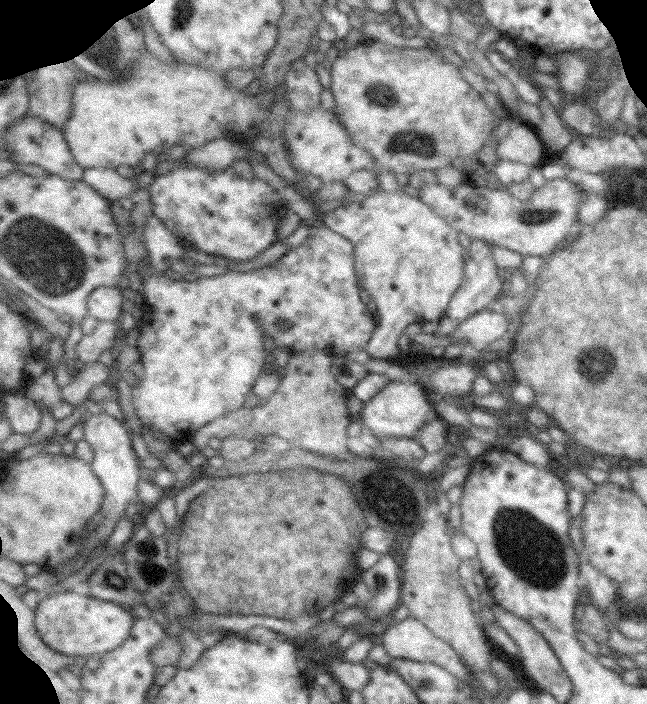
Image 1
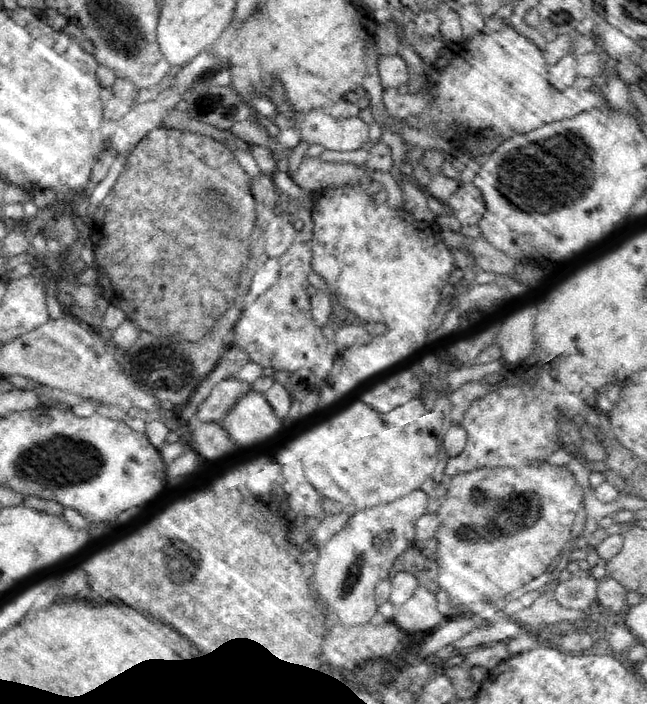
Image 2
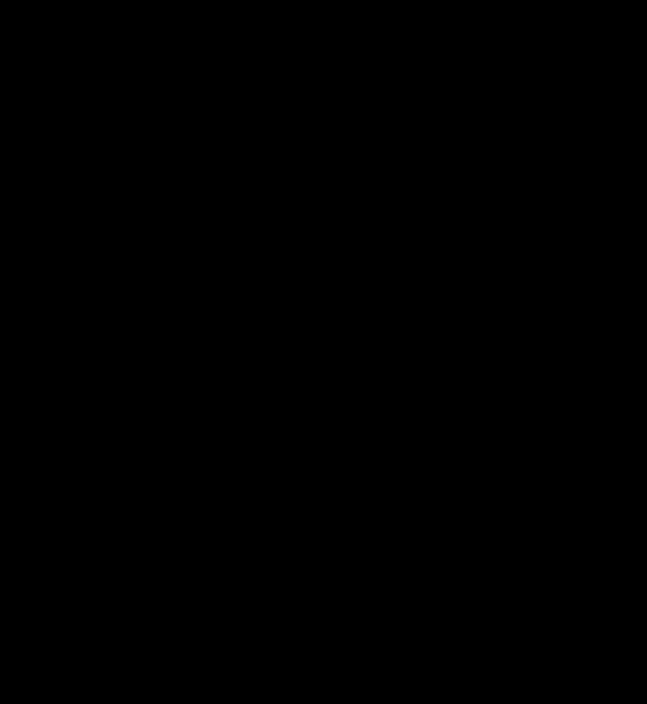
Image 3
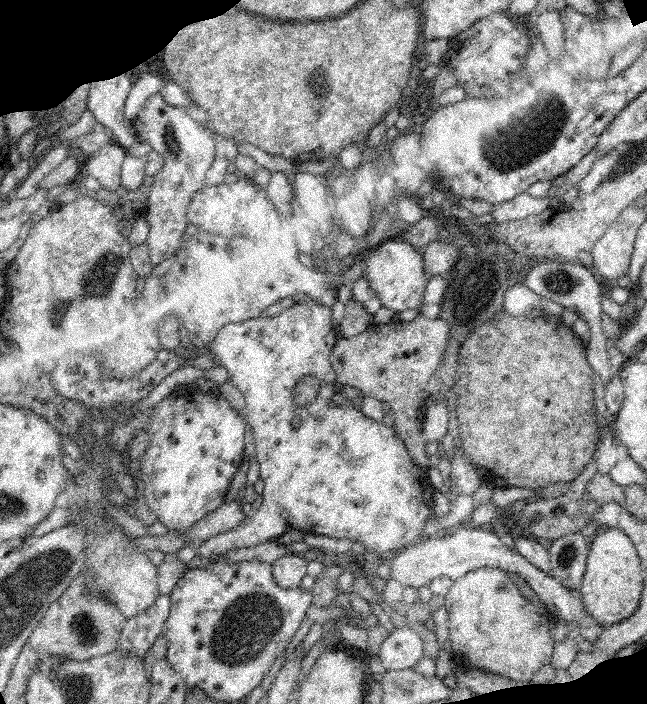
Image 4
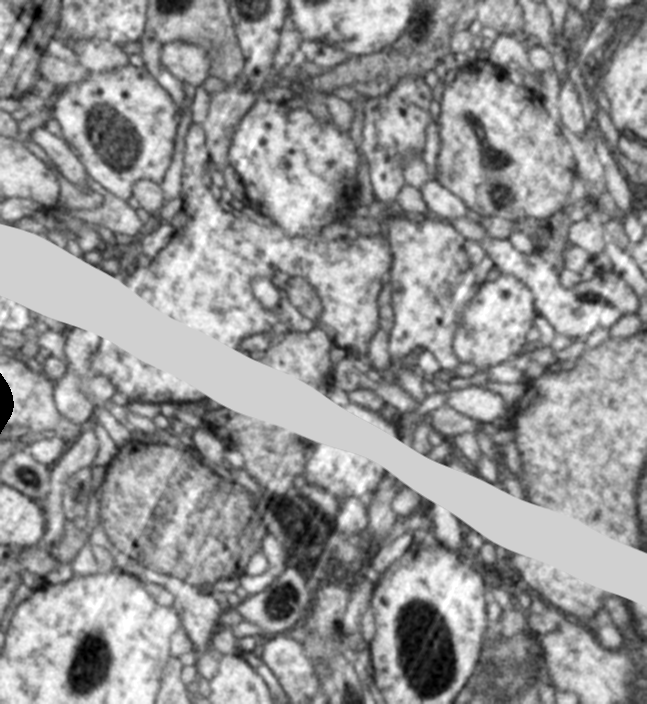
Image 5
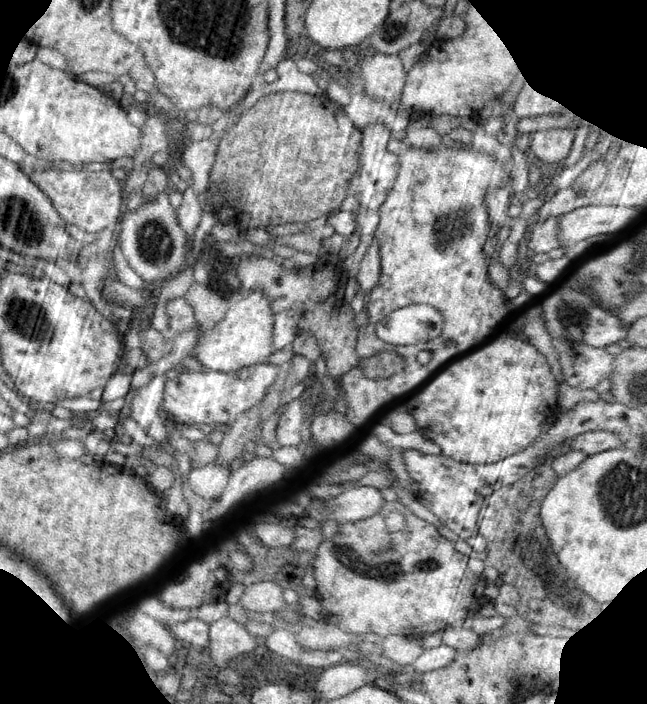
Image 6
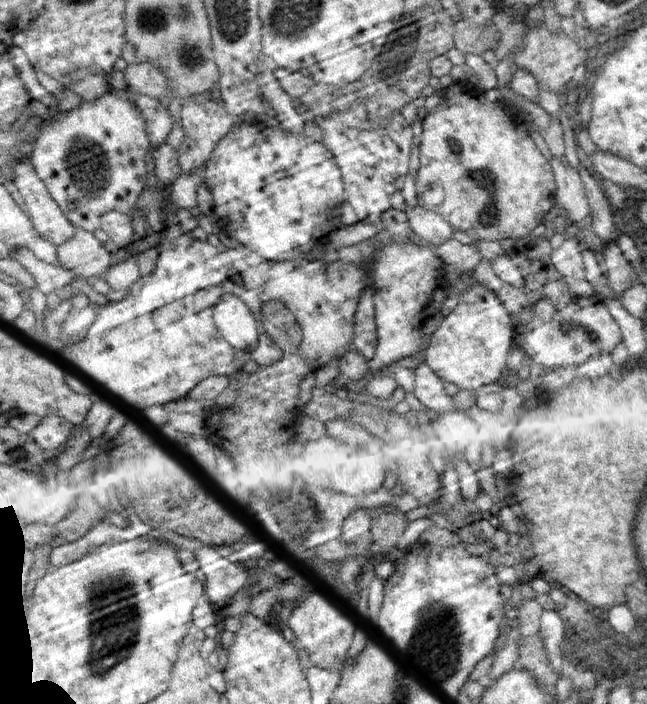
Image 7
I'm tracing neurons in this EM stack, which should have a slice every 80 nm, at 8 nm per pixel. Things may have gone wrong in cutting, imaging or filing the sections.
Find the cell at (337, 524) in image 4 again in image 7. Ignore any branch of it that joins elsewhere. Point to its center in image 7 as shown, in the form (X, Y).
(156, 347)

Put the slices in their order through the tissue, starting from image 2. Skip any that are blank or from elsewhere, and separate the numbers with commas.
2, 1, 4, 5, 7, 6

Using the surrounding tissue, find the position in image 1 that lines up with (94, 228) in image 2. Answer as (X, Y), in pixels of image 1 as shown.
(310, 617)

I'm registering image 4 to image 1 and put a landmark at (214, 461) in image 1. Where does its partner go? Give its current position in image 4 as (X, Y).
(445, 453)

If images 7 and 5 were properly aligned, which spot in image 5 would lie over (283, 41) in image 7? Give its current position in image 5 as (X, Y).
(303, 18)

